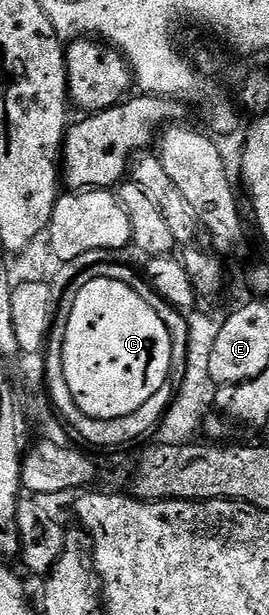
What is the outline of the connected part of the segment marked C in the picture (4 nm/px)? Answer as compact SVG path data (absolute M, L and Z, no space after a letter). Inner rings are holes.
M96 277L77 291L72 310L66 313L62 367L66 387L70 387L70 395L74 395L74 403L78 403L83 413L99 421L122 419L138 411L146 399L169 384L173 376L170 367L170 331L166 331L166 323L158 319L158 314L147 305L146 299L135 293L123 279L116 278L115 281L112 277Z

